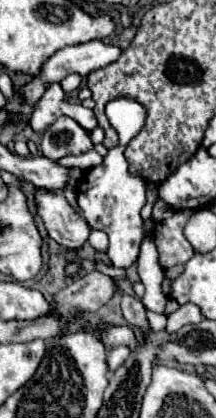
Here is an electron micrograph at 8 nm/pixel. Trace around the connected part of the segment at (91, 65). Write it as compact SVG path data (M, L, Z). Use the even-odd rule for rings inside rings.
M91 40L91 42L85 42L85 44L63 48L63 50L55 52L45 62L45 66L43 66L43 70L37 78L33 78L29 84L25 84L25 88L21 90L21 96L29 104L35 104L43 96L45 88L51 82L61 82L65 76L69 76L73 72L87 76L95 70L109 66L119 56L121 56L119 46L105 44L101 40Z

